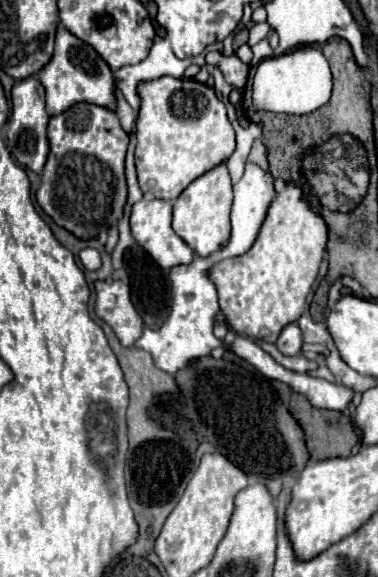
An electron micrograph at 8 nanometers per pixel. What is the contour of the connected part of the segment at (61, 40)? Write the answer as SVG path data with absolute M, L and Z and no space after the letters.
M58 26L54 56L48 62L48 66L44 66L44 70L38 72L38 80L46 90L46 110L50 116L58 116L80 102L114 110L114 104L116 104L114 72L92 46L88 46L86 42L82 42L62 26Z

